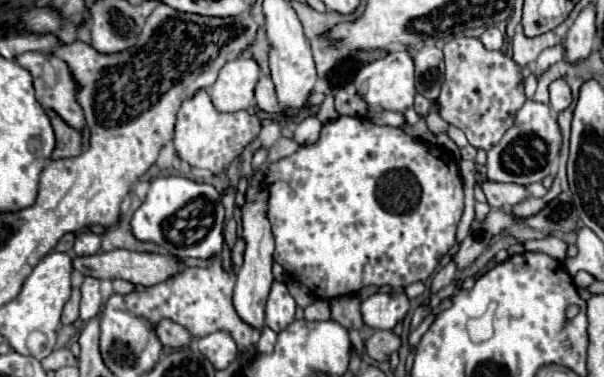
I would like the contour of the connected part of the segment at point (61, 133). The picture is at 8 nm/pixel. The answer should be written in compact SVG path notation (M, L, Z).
M48 109L46 113L48 113L48 117L52 121L52 127L54 127L54 133L56 133L56 149L52 153L52 159L76 157L82 149L80 133L76 129L72 129L56 111Z

